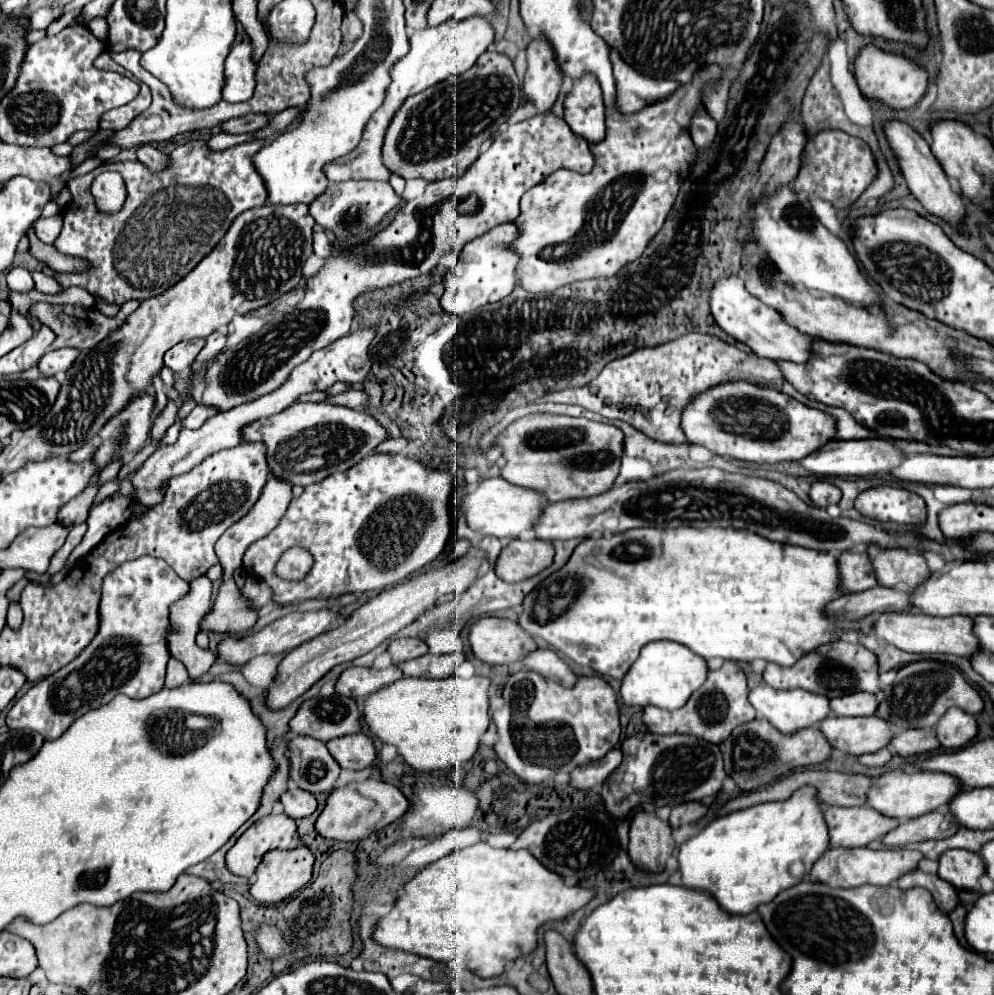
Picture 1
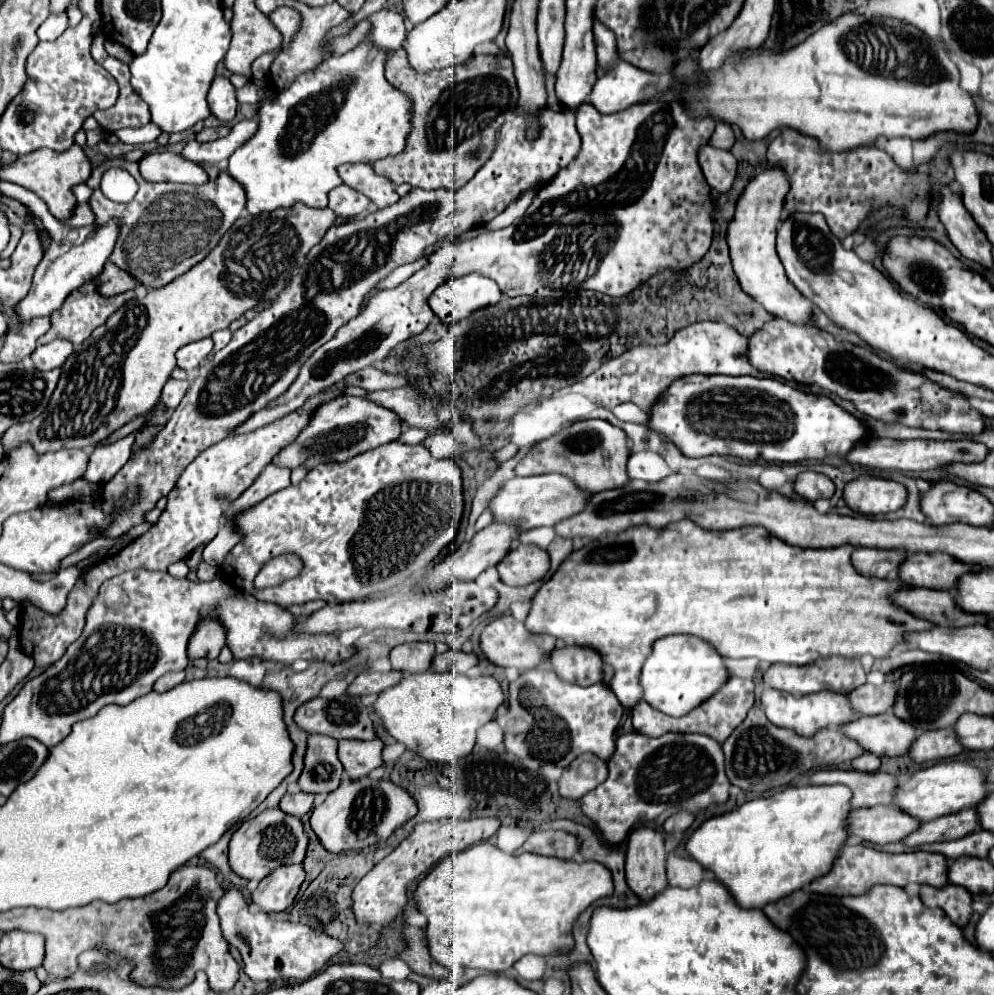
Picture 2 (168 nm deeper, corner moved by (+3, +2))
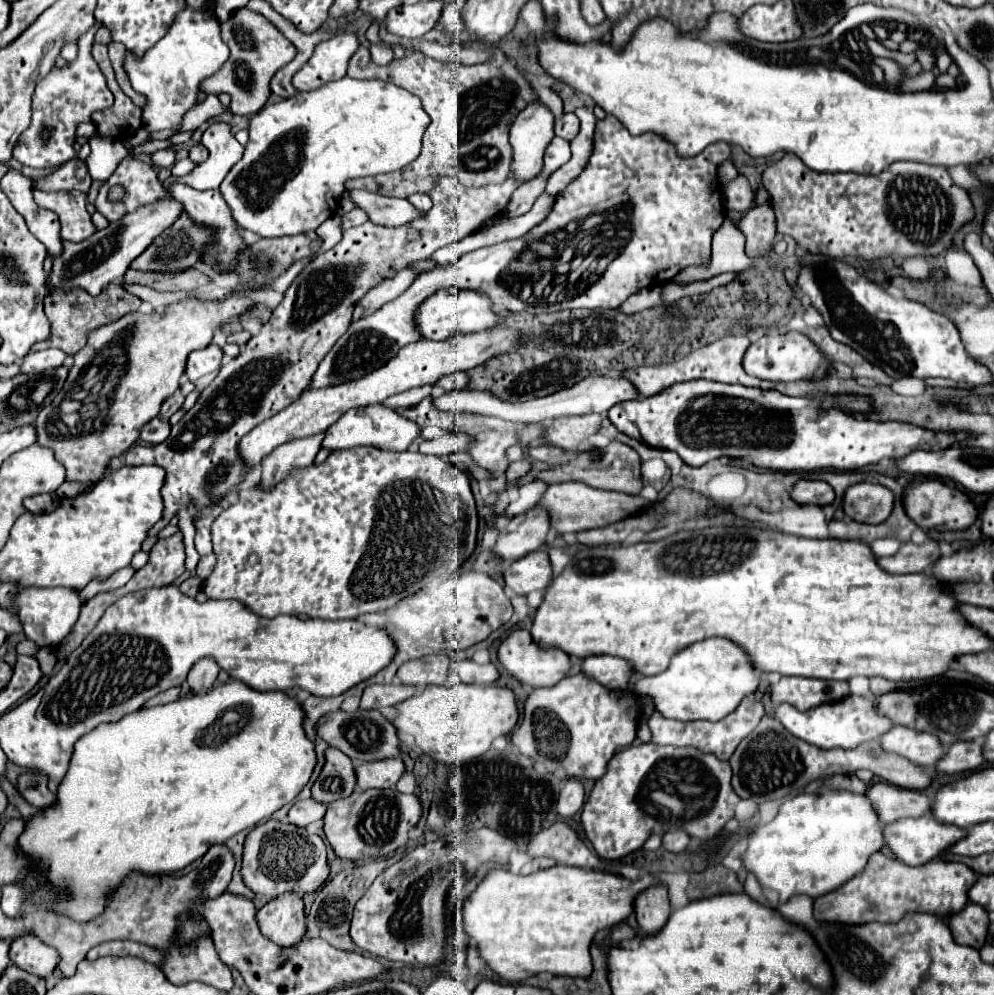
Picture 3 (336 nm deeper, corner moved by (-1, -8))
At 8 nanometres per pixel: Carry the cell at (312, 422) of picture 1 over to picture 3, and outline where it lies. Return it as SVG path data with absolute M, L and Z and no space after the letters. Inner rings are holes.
M376 405L376 407L360 407L360 411L348 411L336 427L328 427L322 447L328 451L336 449L354 449L354 447L378 447L384 451L406 451L408 445L418 437L420 429L416 423L400 417L396 411Z

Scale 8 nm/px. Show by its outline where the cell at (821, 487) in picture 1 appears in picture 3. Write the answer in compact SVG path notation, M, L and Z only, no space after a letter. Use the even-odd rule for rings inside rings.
M800 479L792 489L792 499L800 505L830 505L834 501L834 489L826 481Z

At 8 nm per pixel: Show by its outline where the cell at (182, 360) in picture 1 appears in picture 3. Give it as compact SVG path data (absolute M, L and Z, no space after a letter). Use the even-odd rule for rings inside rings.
M210 343L206 349L192 351L188 357L188 363L186 363L186 377L192 383L196 383L198 379L202 379L210 373L218 373L220 359L222 359L222 349L214 343Z

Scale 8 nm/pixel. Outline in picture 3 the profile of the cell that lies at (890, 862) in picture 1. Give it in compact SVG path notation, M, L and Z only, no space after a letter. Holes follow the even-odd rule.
M874 853L868 859L864 871L854 875L836 891L826 893L814 901L814 919L838 923L894 923L900 921L908 911L950 917L964 909L968 903L966 891L974 881L976 873L972 873L964 863L934 859L924 865L910 867L898 859L886 857L884 853Z

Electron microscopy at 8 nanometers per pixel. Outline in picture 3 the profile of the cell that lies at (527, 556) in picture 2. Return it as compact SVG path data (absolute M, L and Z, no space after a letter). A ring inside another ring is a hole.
M546 549L532 551L522 559L514 561L504 571L504 583L518 595L528 595L536 589L546 589L552 581L552 569Z

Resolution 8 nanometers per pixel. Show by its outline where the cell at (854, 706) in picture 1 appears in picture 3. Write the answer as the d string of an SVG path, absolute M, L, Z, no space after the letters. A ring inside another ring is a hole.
M892 691L884 693L876 699L876 711L880 715L892 719L894 725L906 725L912 727L916 719L916 703L906 691Z

